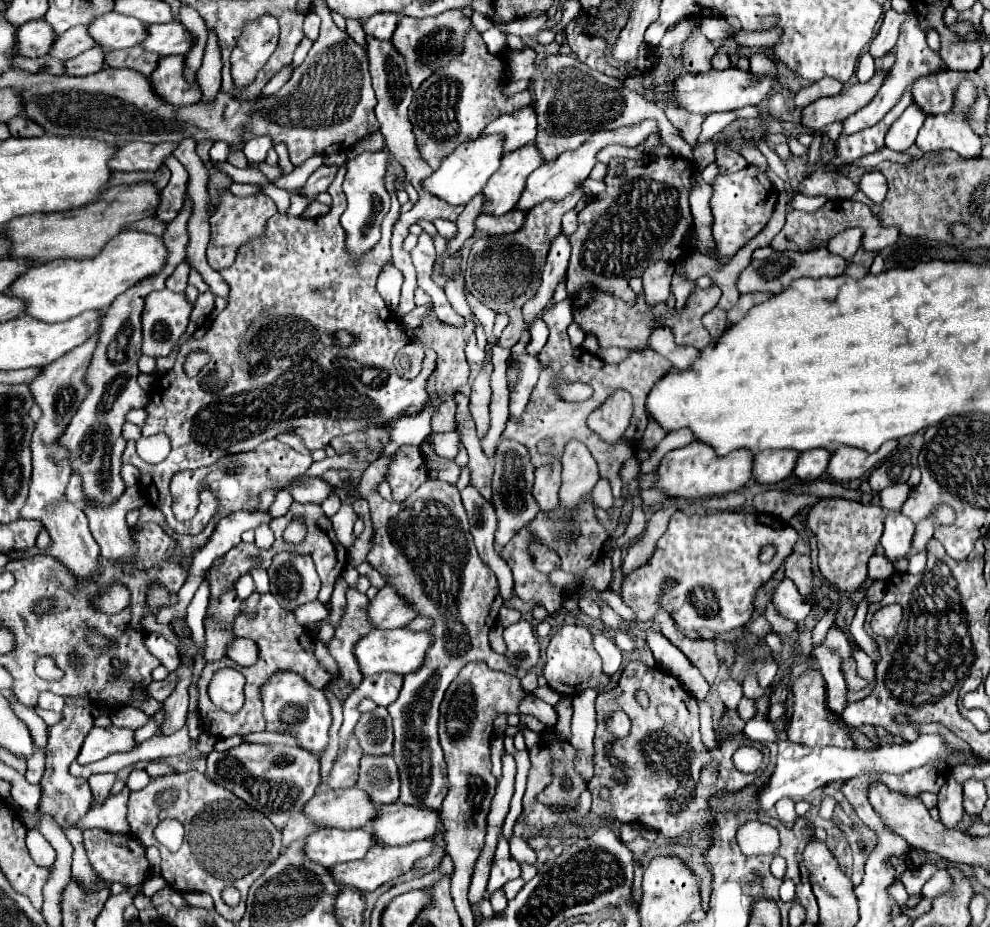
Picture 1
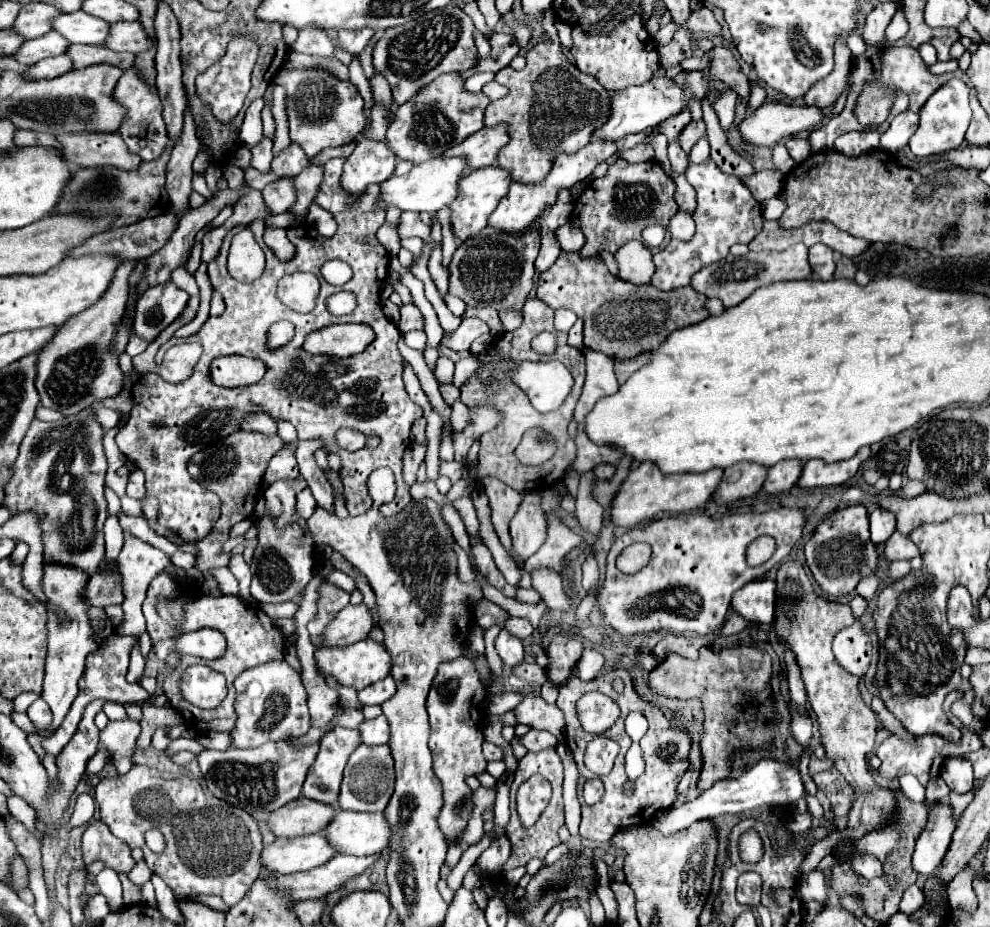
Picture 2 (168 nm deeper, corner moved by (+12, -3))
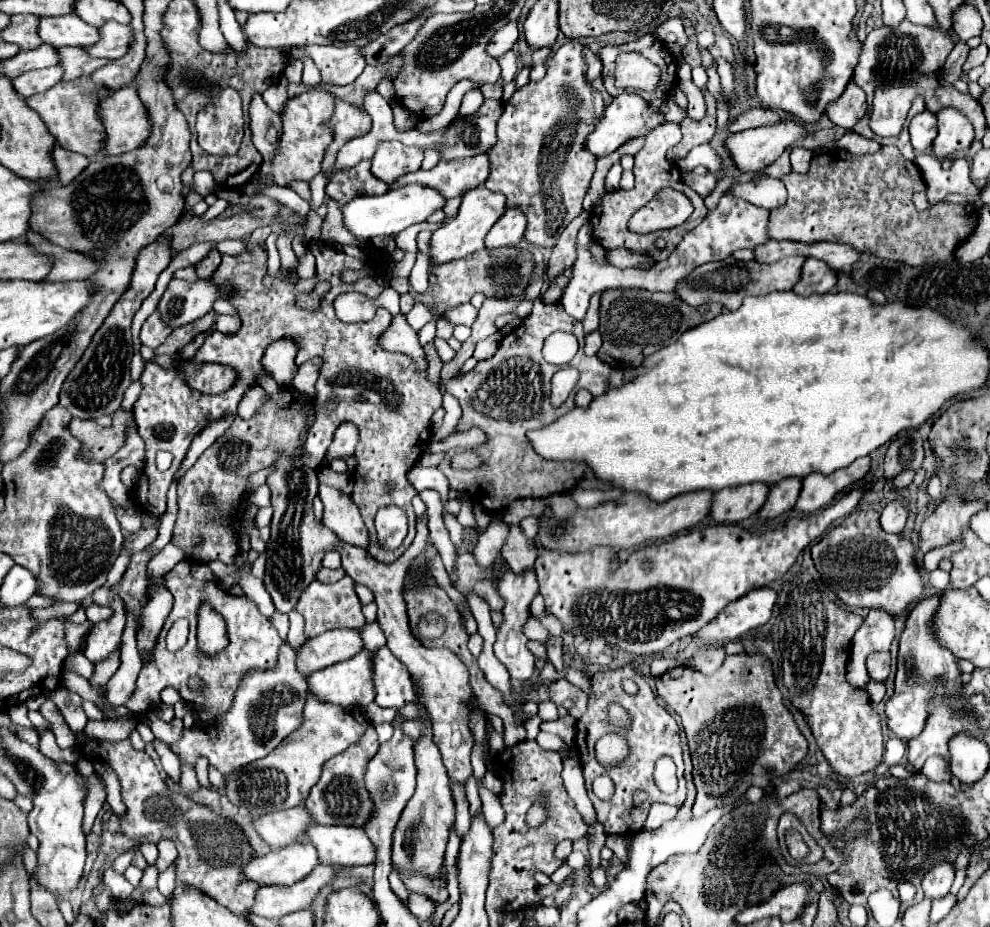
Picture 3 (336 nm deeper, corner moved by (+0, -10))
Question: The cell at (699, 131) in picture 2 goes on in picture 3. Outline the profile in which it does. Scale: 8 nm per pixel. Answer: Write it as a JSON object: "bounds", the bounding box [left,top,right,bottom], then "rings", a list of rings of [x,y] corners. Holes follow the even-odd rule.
{"bounds":[666,90,716,162],"rings":[[[704,90],[704,98],[706,98],[706,116],[700,122],[694,120],[682,120],[680,130],[682,130],[682,140],[670,148],[666,152],[666,160],[670,162],[678,162],[682,160],[694,146],[698,144],[706,144],[710,142],[710,138],[716,132],[716,100],[708,94],[708,90]]]}

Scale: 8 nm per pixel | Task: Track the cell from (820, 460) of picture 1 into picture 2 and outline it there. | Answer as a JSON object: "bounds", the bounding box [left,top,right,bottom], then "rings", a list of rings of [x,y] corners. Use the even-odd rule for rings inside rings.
{"bounds":[762,461,802,495],"rings":[[[780,461],[778,465],[772,465],[768,469],[762,489],[770,495],[790,491],[798,481],[800,471],[802,471],[802,461]]]}

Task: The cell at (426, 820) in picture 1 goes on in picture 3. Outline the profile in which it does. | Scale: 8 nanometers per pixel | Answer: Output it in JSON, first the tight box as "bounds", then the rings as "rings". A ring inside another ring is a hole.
{"bounds":[304,824,376,866],"rings":[[[312,824],[304,840],[312,842],[318,848],[322,864],[360,866],[374,864],[376,860],[376,846],[366,836],[364,828]]]}

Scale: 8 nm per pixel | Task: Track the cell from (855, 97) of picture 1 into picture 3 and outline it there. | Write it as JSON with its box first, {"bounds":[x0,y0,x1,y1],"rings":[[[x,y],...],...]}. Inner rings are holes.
{"bounds":[726,120,808,172],"rings":[[[780,120],[772,126],[750,128],[730,134],[726,148],[742,172],[758,172],[770,166],[786,148],[794,148],[808,136],[808,130],[794,120]]]}

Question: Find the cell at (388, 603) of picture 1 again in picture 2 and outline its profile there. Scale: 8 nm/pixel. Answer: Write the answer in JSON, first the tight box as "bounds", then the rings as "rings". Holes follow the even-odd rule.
{"bounds":[320,603,372,647],"rings":[[[364,603],[360,605],[348,605],[330,621],[326,627],[326,633],[322,633],[320,645],[330,645],[330,647],[344,647],[356,641],[362,641],[368,637],[368,631],[372,629],[372,615]]]}

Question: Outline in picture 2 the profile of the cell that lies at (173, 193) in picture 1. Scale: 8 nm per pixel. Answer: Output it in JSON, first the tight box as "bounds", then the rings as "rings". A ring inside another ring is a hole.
{"bounds":[112,69,168,161],"rings":[[[126,69],[124,75],[116,83],[112,97],[116,97],[116,103],[126,107],[126,117],[124,117],[118,133],[126,141],[128,149],[132,153],[140,155],[144,161],[158,159],[168,143],[166,127],[164,127],[164,119],[162,119],[162,101],[158,97],[158,91],[154,87],[148,87],[134,69]]]}

